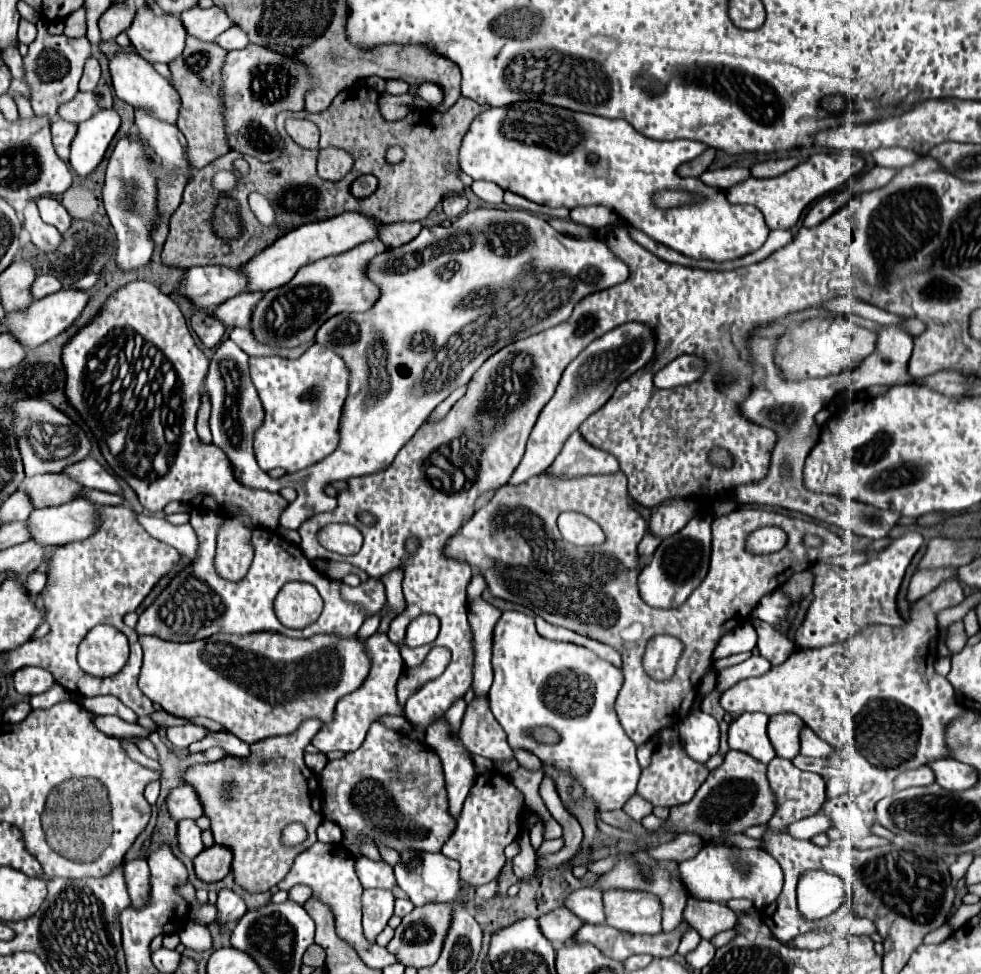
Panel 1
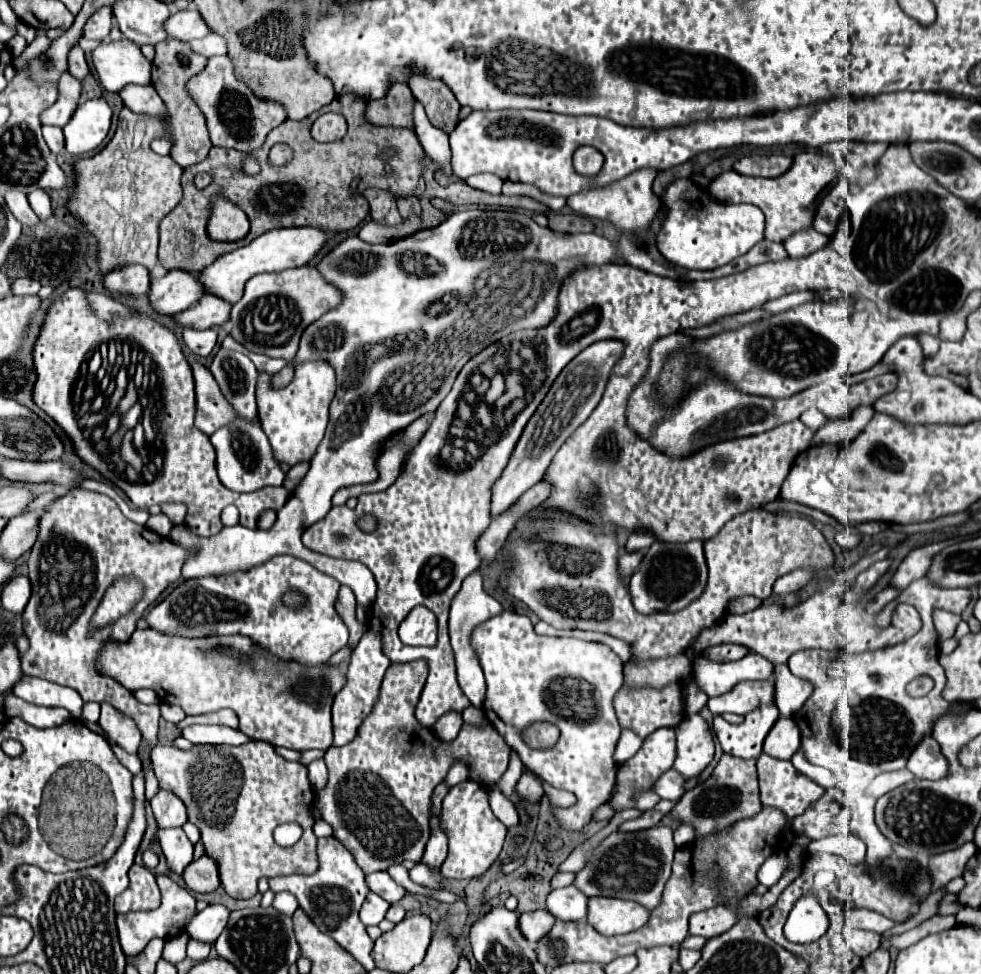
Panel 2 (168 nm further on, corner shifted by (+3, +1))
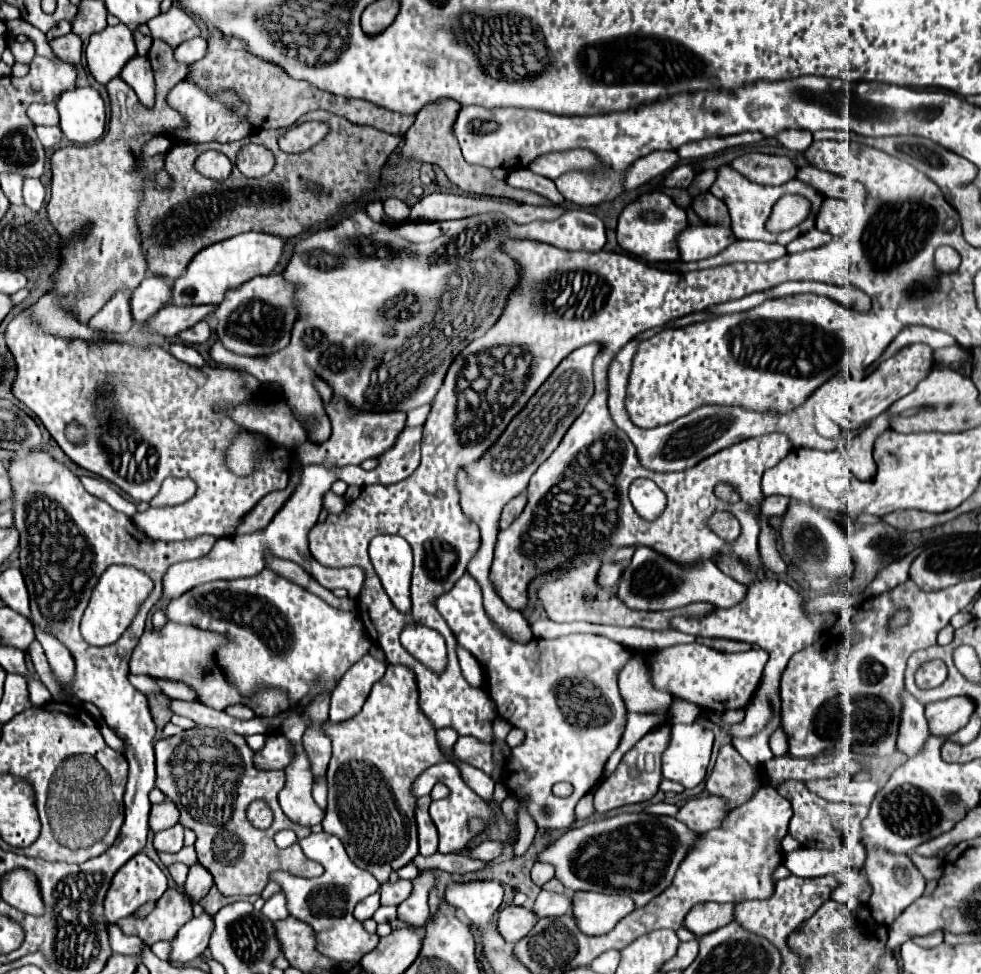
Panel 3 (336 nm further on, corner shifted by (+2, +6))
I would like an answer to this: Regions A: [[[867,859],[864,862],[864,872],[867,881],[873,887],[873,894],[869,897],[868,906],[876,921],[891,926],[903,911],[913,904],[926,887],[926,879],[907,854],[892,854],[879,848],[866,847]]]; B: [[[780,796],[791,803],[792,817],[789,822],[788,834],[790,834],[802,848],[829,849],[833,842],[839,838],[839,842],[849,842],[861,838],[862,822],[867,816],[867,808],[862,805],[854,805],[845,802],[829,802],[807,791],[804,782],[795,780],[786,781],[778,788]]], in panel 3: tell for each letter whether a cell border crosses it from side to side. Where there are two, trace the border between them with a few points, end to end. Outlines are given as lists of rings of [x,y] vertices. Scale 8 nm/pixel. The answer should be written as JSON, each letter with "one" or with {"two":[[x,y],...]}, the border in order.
{"A":"one","B":"one"}

